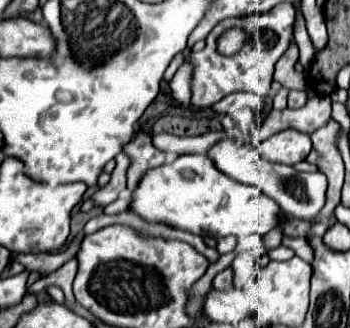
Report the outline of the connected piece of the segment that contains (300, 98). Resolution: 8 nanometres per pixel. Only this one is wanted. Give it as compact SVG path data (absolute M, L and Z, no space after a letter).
M290 90L288 108L300 108L304 104L306 104L306 90Z

